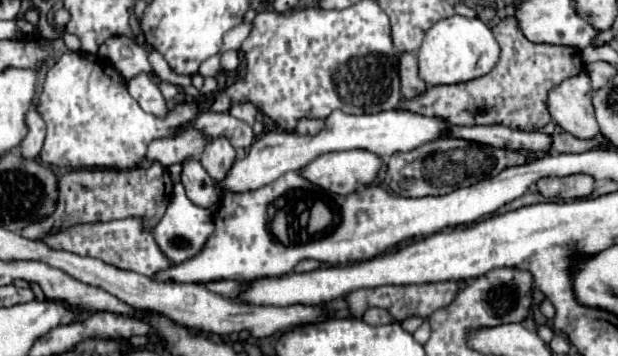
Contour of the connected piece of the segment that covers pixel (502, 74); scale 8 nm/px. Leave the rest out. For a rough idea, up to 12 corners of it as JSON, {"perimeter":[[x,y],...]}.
{"perimeter":[[493,27],[491,73],[427,87],[403,111],[537,131],[547,95],[585,69],[575,47]]}

